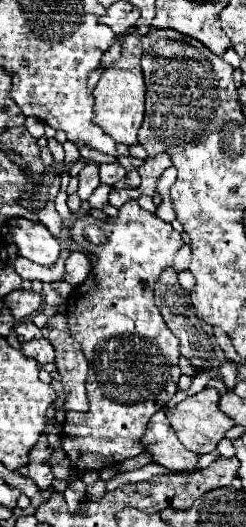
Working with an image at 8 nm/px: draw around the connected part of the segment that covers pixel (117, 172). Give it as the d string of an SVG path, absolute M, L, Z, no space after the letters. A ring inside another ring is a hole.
M110 163L110 165L100 165L100 181L108 185L116 185L122 181L126 175L126 169L120 163Z

